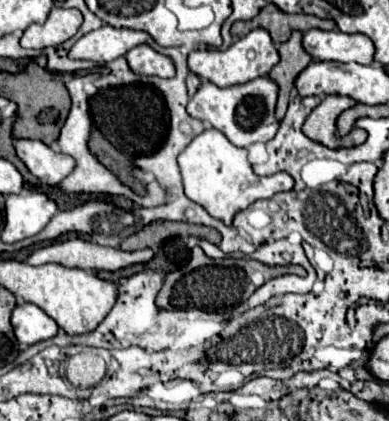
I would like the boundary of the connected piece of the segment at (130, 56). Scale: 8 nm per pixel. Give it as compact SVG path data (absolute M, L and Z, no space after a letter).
M146 44L128 50L126 60L128 60L128 66L134 74L160 76L160 78L172 78L174 76L174 64L166 56L154 52Z

